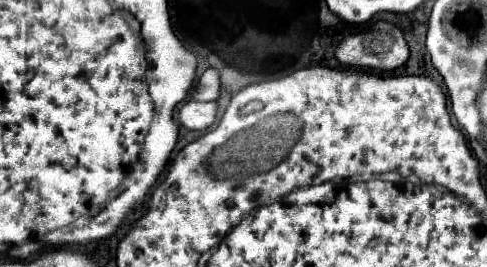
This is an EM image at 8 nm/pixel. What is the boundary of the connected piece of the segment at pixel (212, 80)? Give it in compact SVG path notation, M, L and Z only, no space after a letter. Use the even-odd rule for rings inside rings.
M207 68L205 74L199 78L199 84L193 92L193 100L201 100L201 102L209 102L209 100L217 100L221 92L221 78L219 78L219 70L217 68Z

